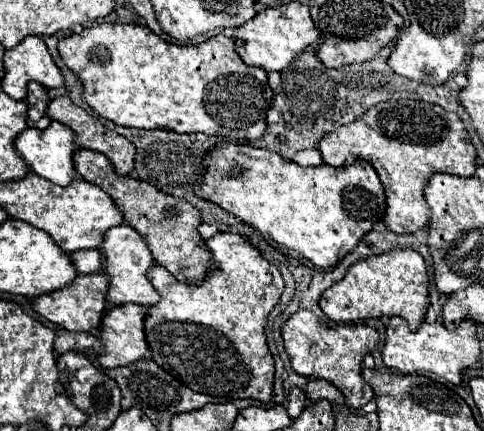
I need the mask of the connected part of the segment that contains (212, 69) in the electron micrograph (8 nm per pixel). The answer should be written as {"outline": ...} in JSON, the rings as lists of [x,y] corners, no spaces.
{"outline":[[[101,23],[61,39],[57,49],[63,63],[81,81],[83,101],[97,115],[113,121],[115,125],[169,129],[175,133],[207,133],[249,141],[265,133],[265,113],[273,101],[273,91],[267,85],[267,73],[261,67],[245,65],[235,53],[235,47],[239,45],[239,39],[229,39],[225,35],[215,35],[199,45],[175,45],[155,37],[155,33],[143,25]]]}

